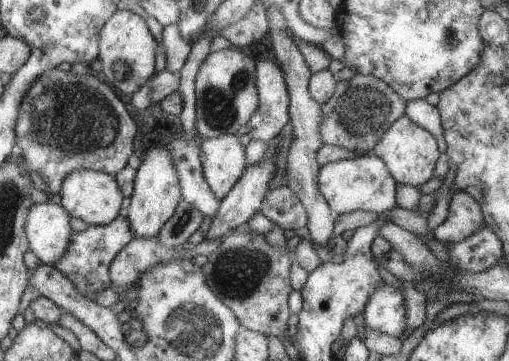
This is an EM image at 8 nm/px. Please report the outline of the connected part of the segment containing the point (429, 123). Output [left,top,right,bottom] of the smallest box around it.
[405,98,446,153]

